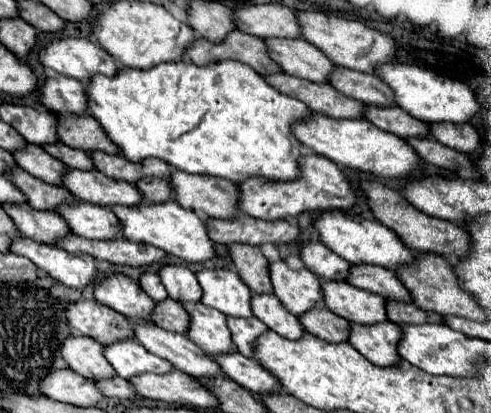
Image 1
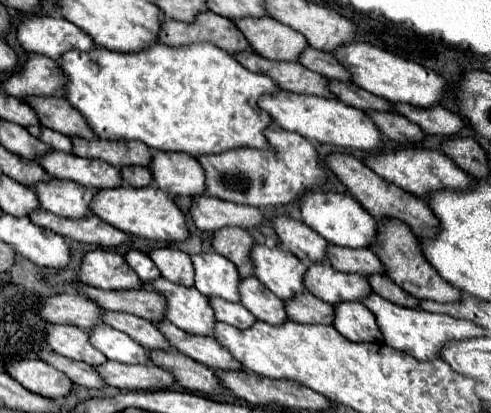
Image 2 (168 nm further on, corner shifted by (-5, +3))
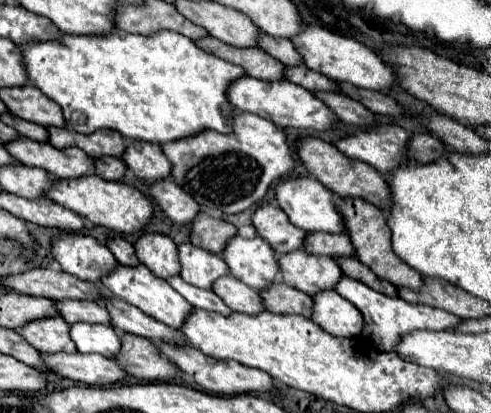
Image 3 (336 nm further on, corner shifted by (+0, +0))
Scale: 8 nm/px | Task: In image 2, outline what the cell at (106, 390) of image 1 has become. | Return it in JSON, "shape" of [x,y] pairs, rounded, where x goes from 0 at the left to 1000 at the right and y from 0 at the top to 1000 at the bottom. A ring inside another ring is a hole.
{"shape":[[[102,843],[81,852],[77,862],[86,877],[102,881],[106,891],[130,901],[151,930],[163,930],[163,935],[175,935],[175,939],[212,939],[212,920],[171,877],[155,877],[155,872],[143,872],[143,867],[130,867],[114,852],[106,852]]]}

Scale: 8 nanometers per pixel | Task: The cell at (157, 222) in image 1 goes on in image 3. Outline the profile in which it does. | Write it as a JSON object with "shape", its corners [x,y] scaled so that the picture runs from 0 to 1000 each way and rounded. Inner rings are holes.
{"shape":[[[202,424],[116,438],[112,453],[100,462],[100,477],[104,477],[104,487],[153,511],[157,521],[169,521],[189,545],[206,545],[206,550],[218,550],[238,564],[291,559],[303,545],[303,535],[312,530],[312,492],[299,472],[291,472],[283,458],[275,458],[267,448],[214,438]]]}

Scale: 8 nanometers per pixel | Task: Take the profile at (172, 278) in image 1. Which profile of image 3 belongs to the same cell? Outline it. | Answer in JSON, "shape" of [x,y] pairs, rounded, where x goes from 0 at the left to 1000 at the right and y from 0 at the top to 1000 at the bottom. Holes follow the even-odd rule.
{"shape":[[[295,564],[275,588],[275,608],[279,627],[328,676],[344,676],[348,666],[369,661],[360,593],[340,569]]]}

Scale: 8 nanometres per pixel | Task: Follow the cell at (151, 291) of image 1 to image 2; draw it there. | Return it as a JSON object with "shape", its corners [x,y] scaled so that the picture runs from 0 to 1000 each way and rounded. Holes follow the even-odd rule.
{"shape":[[[261,605],[253,615],[257,634],[269,644],[269,654],[281,663],[285,678],[297,678],[297,683],[310,683],[326,668],[326,654],[318,649],[318,639],[285,605]]]}

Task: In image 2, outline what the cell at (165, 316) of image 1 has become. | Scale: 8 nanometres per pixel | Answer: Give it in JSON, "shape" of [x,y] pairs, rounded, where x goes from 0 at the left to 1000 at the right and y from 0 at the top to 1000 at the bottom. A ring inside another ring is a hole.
{"shape":[[[163,683],[163,702],[155,707],[167,717],[179,717],[187,731],[208,741],[212,751],[277,760],[310,780],[322,780],[334,770],[334,722],[293,697],[261,702],[261,707],[212,707],[208,697],[179,697],[179,688]]]}

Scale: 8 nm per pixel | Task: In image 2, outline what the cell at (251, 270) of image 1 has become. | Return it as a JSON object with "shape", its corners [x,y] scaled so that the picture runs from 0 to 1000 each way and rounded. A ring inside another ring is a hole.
{"shape":[[[456,552],[432,571],[432,600],[460,620],[477,644],[485,649],[489,673],[513,668],[513,639],[509,639],[509,600],[517,596],[513,571],[497,552]]]}

